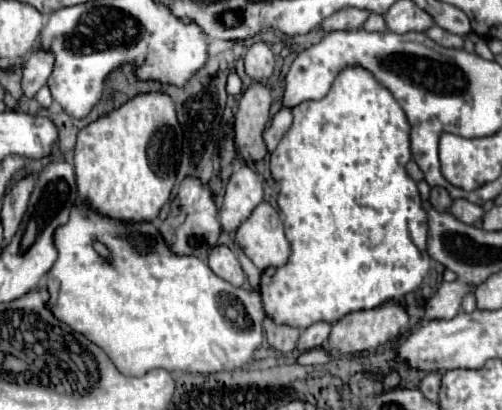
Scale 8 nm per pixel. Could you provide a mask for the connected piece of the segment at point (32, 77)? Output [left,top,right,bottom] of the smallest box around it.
[21,50,53,98]

